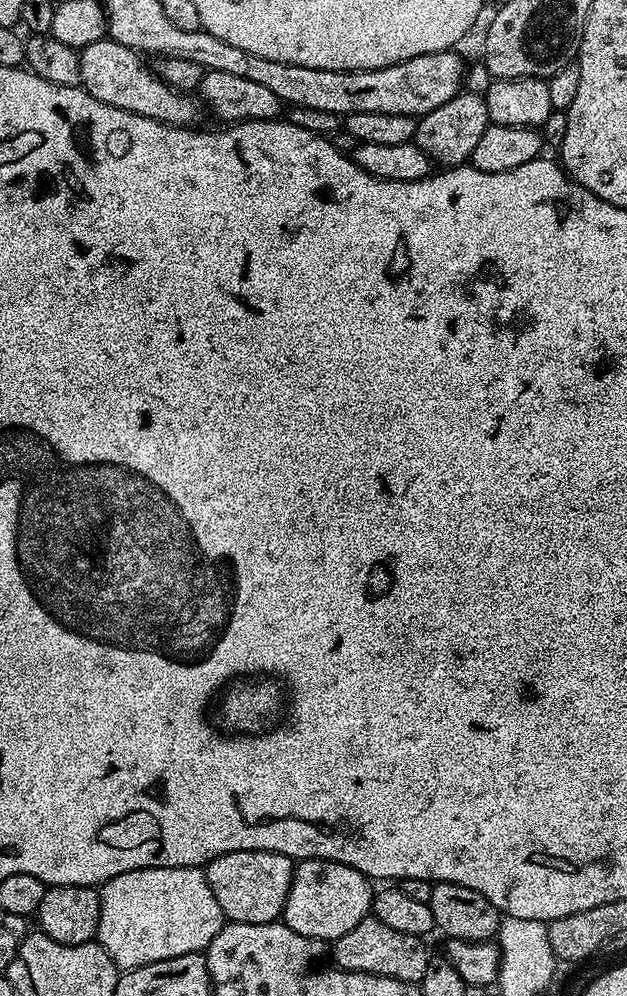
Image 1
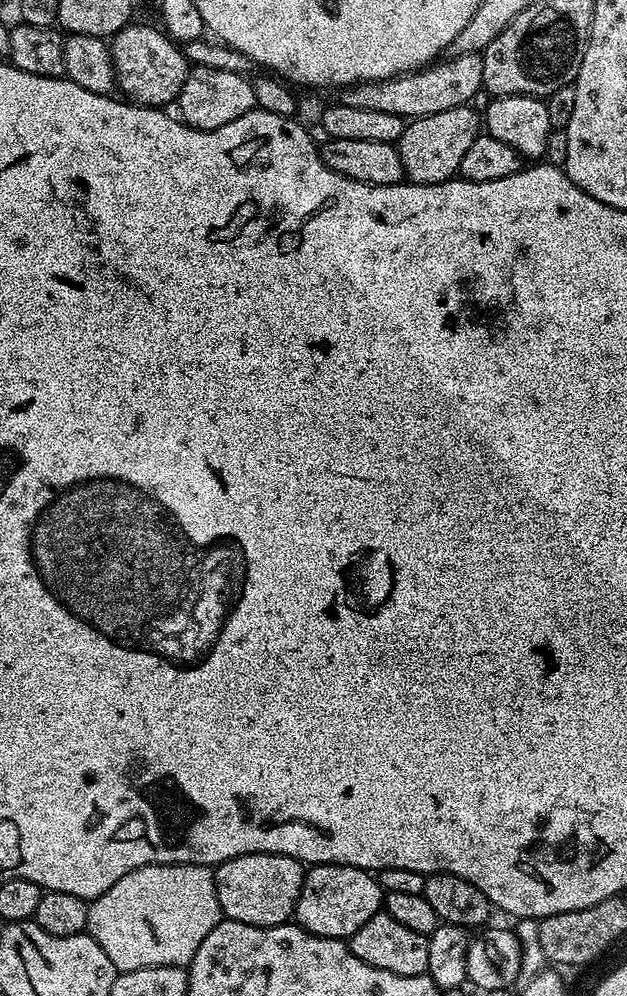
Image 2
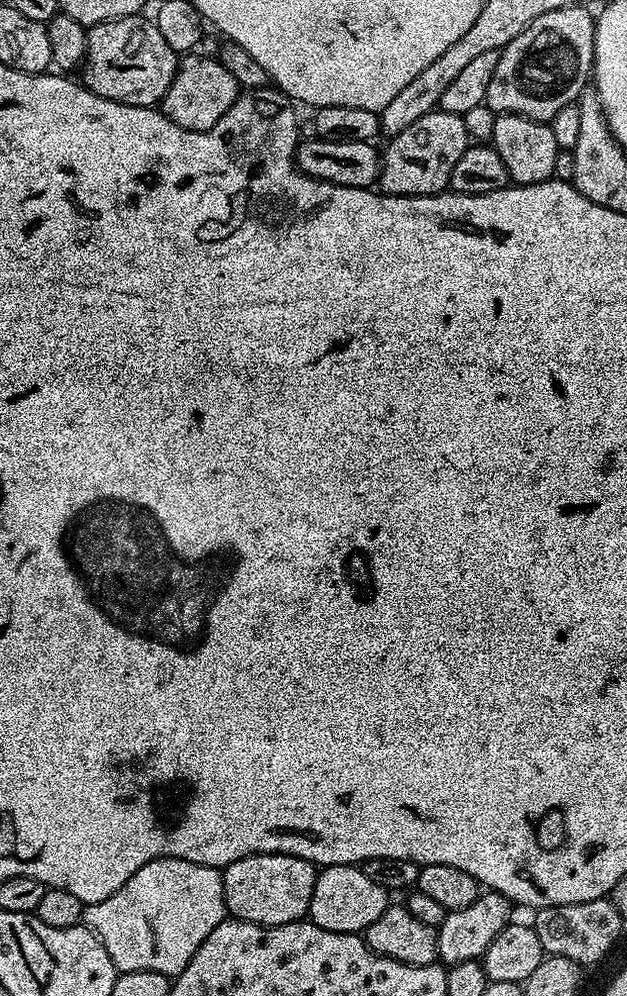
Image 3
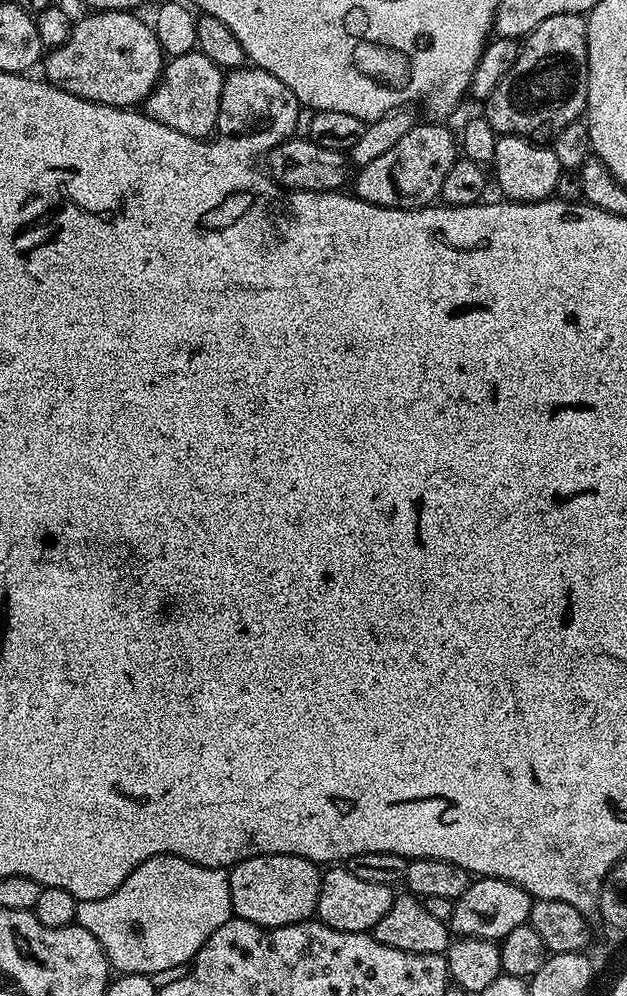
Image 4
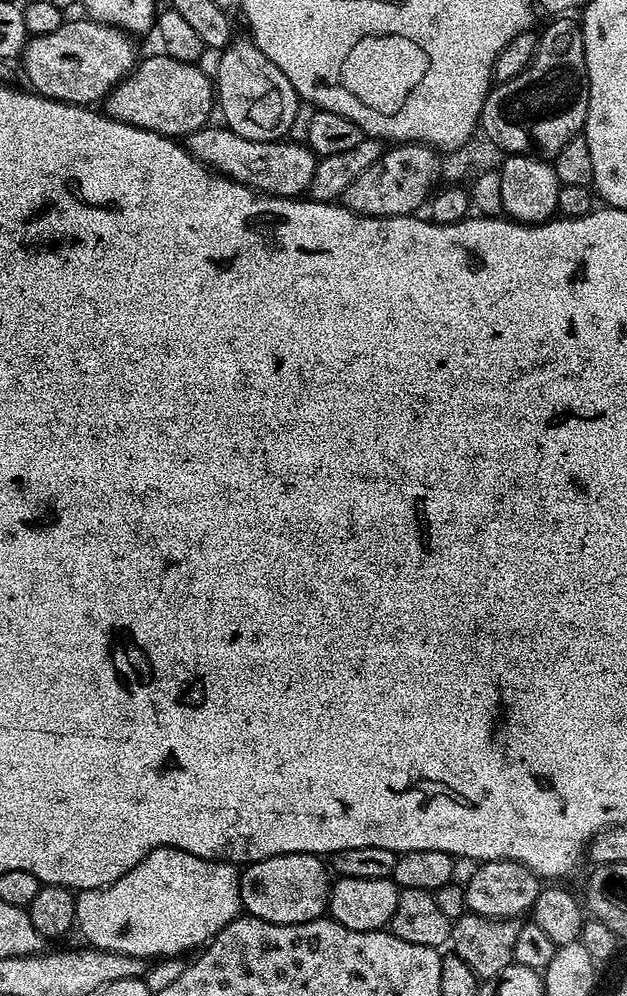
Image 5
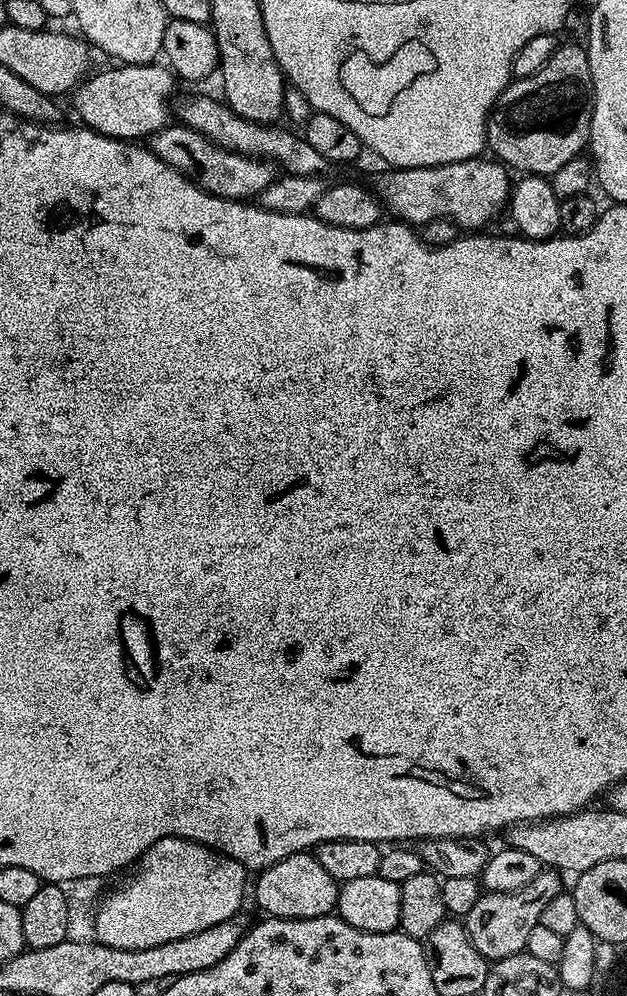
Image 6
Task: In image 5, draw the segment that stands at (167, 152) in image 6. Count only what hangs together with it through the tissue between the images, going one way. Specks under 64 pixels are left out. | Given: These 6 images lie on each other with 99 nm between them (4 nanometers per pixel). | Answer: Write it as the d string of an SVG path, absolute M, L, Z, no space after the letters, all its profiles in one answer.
M227 126L199 128L186 137L188 152L198 162L205 164L213 172L230 177L234 182L245 184L267 196L300 198L307 193L310 182L314 182L314 172L318 159L307 143L291 144L291 139L251 140L234 134Z

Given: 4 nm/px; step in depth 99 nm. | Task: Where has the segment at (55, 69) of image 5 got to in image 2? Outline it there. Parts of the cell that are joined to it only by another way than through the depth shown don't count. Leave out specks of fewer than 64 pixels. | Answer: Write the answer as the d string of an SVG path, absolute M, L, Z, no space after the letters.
M129 22L122 31L111 37L110 47L112 50L112 65L116 68L116 82L119 91L124 91L125 94L123 93L123 95L131 98L135 103L150 108L163 109L168 106L164 104L171 105L180 97L180 91L190 71L188 57L184 55L181 45L172 40L167 32L156 26L150 28L146 24L136 23Z

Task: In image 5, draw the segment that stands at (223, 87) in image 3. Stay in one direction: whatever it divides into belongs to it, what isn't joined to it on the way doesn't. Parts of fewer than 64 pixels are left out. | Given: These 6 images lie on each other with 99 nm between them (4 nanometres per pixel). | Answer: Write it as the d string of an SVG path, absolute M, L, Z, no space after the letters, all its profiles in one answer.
M163 54L148 56L145 60L143 57L136 71L103 101L103 111L112 119L135 128L173 138L186 138L194 130L209 127L211 120L208 119L216 104L217 89L213 77L211 80L200 66L196 62L187 64Z

